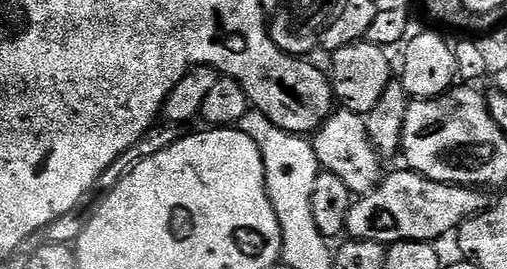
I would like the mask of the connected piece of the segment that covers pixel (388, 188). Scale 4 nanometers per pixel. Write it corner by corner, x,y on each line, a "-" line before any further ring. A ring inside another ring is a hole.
401,168
392,175
385,177
380,185
375,186
368,194
361,194
353,201
348,217
347,237
352,240
370,240
371,242
382,242
391,244
394,242
431,242
443,234
451,235
459,230
467,218
481,214
490,205
485,191
470,186
457,186
454,182
435,182
421,174
415,174
413,170

